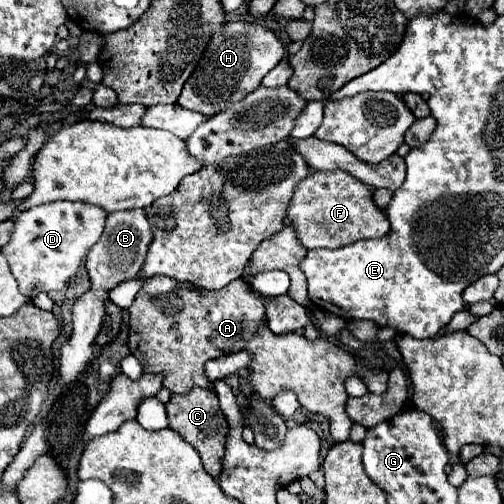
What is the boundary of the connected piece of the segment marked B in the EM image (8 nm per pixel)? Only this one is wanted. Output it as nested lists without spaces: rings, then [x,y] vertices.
[[[141,208],[109,214],[105,232],[103,232],[101,240],[89,250],[89,256],[87,256],[87,262],[85,262],[89,278],[91,278],[91,288],[93,290],[97,290],[97,288],[111,290],[117,284],[135,278],[137,272],[141,270],[143,262],[145,262],[145,254],[147,254],[147,248],[149,248],[151,240],[153,240],[151,226],[149,226],[147,216]]]

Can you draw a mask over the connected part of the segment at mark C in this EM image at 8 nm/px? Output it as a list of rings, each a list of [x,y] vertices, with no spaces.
[[[193,388],[185,394],[171,394],[169,402],[165,404],[169,428],[175,430],[185,442],[189,442],[201,456],[203,468],[207,474],[217,478],[221,474],[221,458],[223,458],[223,446],[225,446],[225,434],[227,434],[227,420],[219,410],[217,396],[213,390],[207,388]]]

